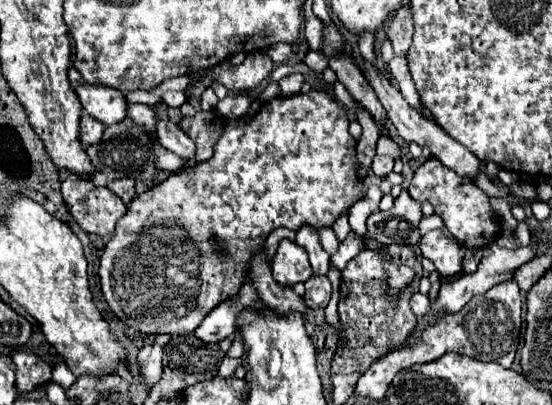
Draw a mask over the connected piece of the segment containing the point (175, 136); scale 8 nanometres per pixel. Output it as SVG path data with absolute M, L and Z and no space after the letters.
M165 108L159 110L159 116L161 116L161 120L157 124L157 138L159 138L159 142L167 150L175 152L177 156L181 156L185 160L183 168L191 168L195 164L195 142L177 124L173 124L169 120Z

